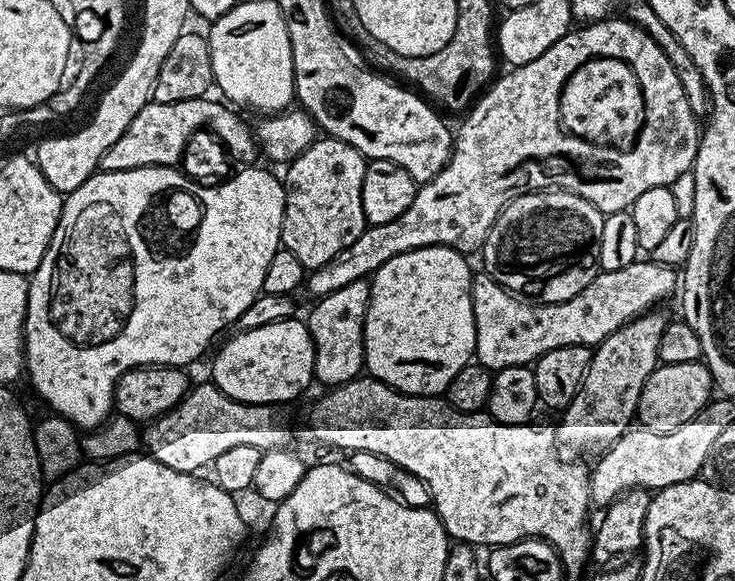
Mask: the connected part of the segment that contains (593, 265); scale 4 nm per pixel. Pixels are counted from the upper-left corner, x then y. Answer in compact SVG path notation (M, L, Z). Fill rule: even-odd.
M541 190L515 196L510 203L500 209L500 217L488 231L482 249L483 271L494 278L507 292L524 298L538 297L541 304L557 304L582 294L586 286L598 275L598 250L602 242L602 226L605 213L596 209L586 198L563 190Z

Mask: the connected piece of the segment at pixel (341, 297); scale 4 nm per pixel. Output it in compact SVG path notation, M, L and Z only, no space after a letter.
M367 279L350 282L334 294L326 294L315 301L316 304L306 315L310 338L314 342L315 379L321 380L324 386L349 384L365 371L364 367L364 319L368 309Z

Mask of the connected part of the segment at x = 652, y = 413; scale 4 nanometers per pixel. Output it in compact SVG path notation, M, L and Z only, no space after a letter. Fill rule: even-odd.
M678 362L677 364L660 364L646 378L640 391L636 416L639 423L655 432L669 432L682 422L690 422L713 395L714 385L707 364L703 362Z

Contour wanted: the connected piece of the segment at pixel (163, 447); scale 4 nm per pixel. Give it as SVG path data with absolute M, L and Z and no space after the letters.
M205 382L193 387L182 399L180 404L162 414L157 420L147 425L142 436L142 444L147 455L153 456L162 466L170 466L170 470L179 472L199 473L199 468L207 469L218 458L218 454L226 454L233 446L254 446L261 450L269 448L283 448L289 442L288 432L276 421L273 405L271 404L243 404L230 398L223 390L211 382Z

